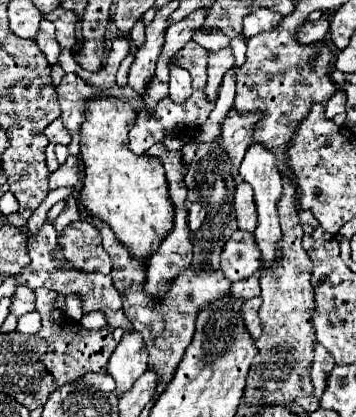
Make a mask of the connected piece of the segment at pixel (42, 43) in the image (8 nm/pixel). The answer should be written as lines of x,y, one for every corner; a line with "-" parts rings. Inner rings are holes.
41,21
39,25
39,33
37,33
37,45
39,49
47,55
47,61
51,65
57,63
59,59
59,53
61,53
61,47
57,43
57,37
55,37
55,27
49,23
49,21

